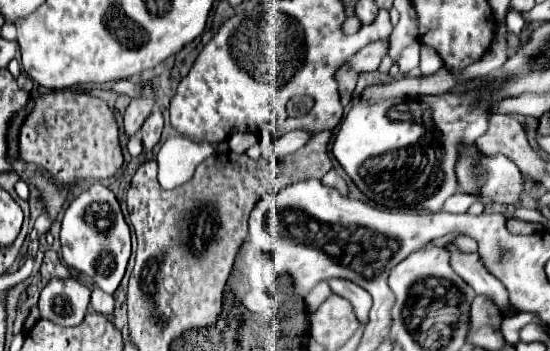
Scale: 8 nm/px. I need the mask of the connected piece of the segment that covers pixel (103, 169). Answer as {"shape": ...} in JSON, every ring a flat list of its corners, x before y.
{"shape":[[71,90,49,92,35,98,35,108,19,134,19,152,23,162,43,166,55,176,55,184,65,186,95,176,97,180,111,178,123,164,119,130,109,106,99,98]]}

